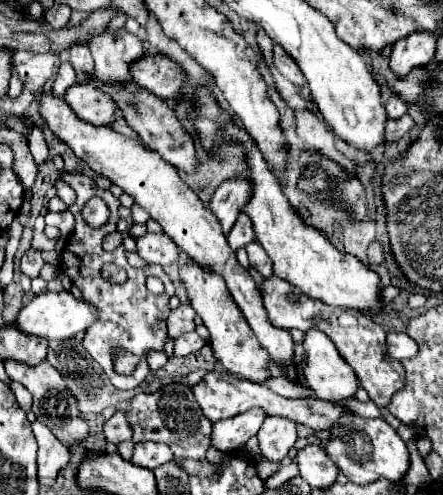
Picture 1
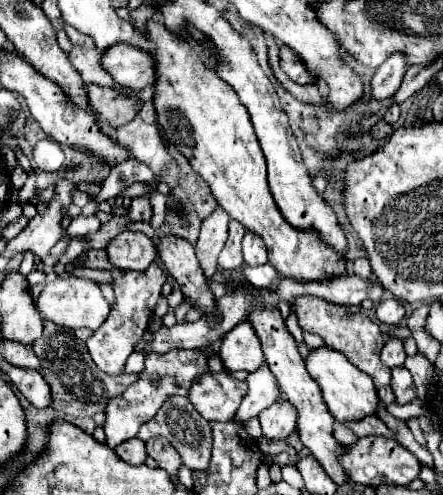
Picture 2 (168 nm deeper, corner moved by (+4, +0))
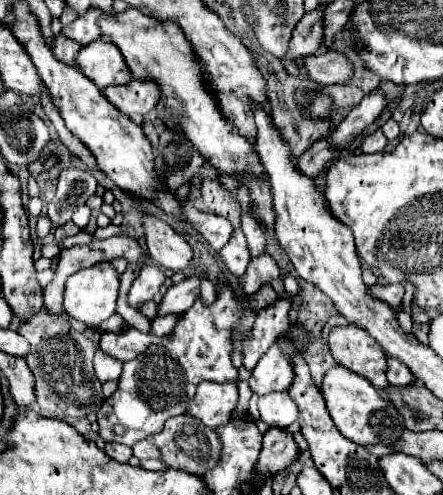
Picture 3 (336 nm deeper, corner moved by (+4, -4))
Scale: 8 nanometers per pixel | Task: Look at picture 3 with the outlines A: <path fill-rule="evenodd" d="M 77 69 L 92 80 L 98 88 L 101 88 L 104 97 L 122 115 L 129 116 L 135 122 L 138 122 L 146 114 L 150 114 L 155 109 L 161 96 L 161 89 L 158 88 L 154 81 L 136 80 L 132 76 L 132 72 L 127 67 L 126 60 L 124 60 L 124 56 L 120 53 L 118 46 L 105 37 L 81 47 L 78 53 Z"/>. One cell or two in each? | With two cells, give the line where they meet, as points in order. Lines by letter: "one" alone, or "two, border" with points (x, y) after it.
A: two, border (132, 76), (122, 85), (111, 85), (101, 90)

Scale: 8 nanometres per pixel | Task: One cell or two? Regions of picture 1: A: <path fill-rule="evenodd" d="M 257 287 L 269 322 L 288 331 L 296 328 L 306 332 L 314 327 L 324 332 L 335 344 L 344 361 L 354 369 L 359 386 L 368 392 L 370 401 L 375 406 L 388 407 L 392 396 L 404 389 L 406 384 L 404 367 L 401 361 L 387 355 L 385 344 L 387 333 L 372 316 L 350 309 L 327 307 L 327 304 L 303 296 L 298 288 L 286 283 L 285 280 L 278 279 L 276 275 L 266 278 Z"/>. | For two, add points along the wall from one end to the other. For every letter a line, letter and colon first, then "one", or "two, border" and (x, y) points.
A: one

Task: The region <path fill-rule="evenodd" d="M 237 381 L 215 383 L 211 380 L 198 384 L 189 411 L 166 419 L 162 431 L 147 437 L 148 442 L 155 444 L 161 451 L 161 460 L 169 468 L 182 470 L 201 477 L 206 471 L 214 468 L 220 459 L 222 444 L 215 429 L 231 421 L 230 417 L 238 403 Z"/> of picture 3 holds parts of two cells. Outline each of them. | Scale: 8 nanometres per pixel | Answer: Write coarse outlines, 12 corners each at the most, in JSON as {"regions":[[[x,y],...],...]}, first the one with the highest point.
{"regions":[[[237,381],[198,384],[189,414],[212,429],[238,403]],[[186,411],[147,437],[169,468],[201,477],[220,459],[215,429]]]}

